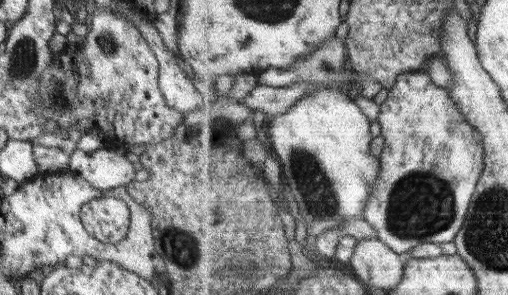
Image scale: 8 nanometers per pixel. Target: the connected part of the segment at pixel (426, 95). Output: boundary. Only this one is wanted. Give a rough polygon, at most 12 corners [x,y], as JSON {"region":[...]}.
{"region":[[430,71],[382,108],[365,218],[404,256],[455,243],[485,134]]}

